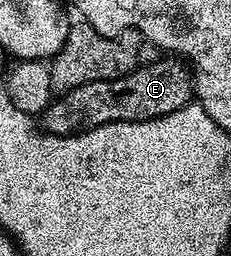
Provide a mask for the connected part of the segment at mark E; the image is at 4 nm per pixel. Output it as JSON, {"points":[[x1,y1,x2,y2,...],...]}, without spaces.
{"points":[[163,57,161,61,153,61,150,65,138,64,131,72,123,77,116,77,113,81,96,81,75,87,71,91,60,94,56,99,50,101,45,108,43,120,44,132,55,136,67,136,80,133,90,126,109,124,112,121,149,121,152,117,162,117,173,110,181,109,188,104,193,97,192,82,183,75,184,66,180,60,173,57]]}

